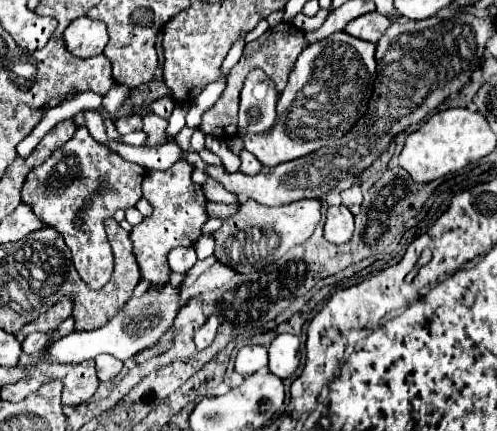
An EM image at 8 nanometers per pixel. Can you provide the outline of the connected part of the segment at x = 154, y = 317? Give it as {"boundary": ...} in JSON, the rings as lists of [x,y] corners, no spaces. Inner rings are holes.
{"boundary":[[[164,285],[164,287],[150,287],[142,297],[130,297],[106,325],[94,331],[74,331],[58,341],[52,343],[50,353],[60,363],[82,363],[88,359],[96,359],[102,353],[108,353],[120,361],[134,357],[138,351],[154,347],[160,337],[172,327],[178,309],[182,307],[180,301],[180,285]]]}

